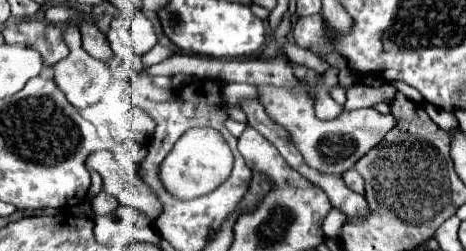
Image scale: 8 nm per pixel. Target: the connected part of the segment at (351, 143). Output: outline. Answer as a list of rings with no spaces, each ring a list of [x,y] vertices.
[[[259,87],[261,103],[267,109],[269,117],[283,125],[291,135],[305,157],[305,163],[313,169],[319,169],[321,173],[333,173],[341,175],[347,169],[355,167],[355,163],[369,153],[383,137],[395,129],[395,117],[389,114],[381,114],[373,107],[355,109],[355,111],[343,111],[339,117],[331,121],[319,121],[313,111],[313,101],[307,95],[305,87],[297,89],[277,89],[277,87]]]

